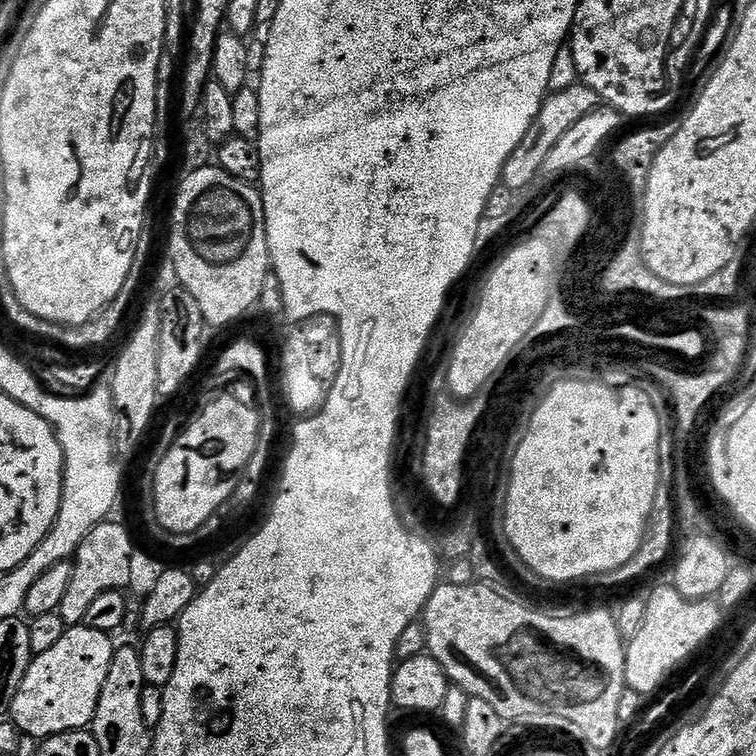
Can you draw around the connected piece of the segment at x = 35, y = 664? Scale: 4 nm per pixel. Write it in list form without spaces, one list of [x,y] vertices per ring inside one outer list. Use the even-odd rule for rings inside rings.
[[[85,626],[65,627],[62,639],[46,654],[33,655],[32,665],[14,694],[10,720],[23,735],[47,738],[63,732],[78,732],[92,723],[114,651],[113,637]]]

